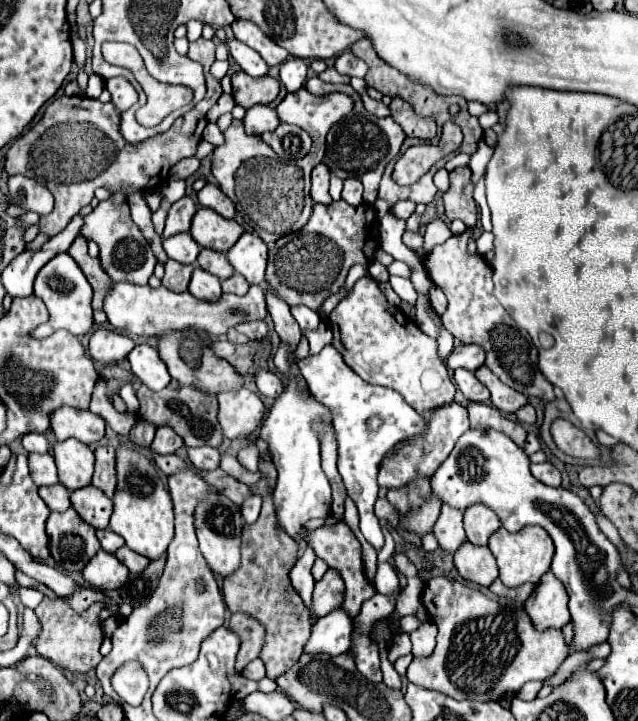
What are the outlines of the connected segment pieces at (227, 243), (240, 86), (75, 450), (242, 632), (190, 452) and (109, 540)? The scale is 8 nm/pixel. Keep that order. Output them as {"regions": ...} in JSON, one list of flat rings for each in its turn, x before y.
{"regions":[[[199,207,191,221,191,235,201,247,227,251,243,235,243,227,207,207]],[[237,71,231,75,231,83,235,103,245,109,253,105,269,105,279,93,279,81,269,75,255,79,245,71]],[[77,439,59,441,53,447,53,457,59,469,59,483,69,491,91,485,95,455,87,445]],[[235,613,235,615,231,615,229,629,241,641,239,653,237,653,237,663,235,663,235,669,239,669,239,673,241,673,249,661,259,657,259,651,263,647,263,637,265,637,263,627,253,617,243,615,243,613]],[[195,447,195,449,187,449,187,457,197,469,211,471,211,469,219,467,221,453,213,447]],[[101,529,101,531,97,531,97,539,99,539,99,543,101,543,101,549,105,549,107,553,115,553,119,547,125,545,123,537,117,535,117,533,113,533,111,529]]]}

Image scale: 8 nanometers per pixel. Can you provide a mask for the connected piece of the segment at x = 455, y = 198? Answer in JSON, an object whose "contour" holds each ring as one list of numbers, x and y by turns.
{"contour":[[457,167,451,171,451,187,443,195,445,201,445,215,453,219,461,219,467,227,475,227,477,221,477,205,473,201,473,183,471,183,471,169]]}

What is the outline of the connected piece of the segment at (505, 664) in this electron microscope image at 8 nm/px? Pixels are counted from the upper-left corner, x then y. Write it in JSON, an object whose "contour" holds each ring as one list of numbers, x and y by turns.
{"contour":[[433,577,426,582,421,601,439,627,437,647,425,659,413,659,407,679,425,689,437,689,453,699,497,701,503,693,517,693,527,681,543,681,569,655,569,647,559,629,537,631,527,613,511,607,511,617,497,617,503,607,477,589,469,589,447,577]]}

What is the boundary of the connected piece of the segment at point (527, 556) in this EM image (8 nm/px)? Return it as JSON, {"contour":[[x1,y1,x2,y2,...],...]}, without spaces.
{"contour":[[501,527,489,537,489,549,497,559,499,579,511,589,523,583,537,583,549,571,553,559,553,541,543,527,525,527,519,533,509,533]]}

